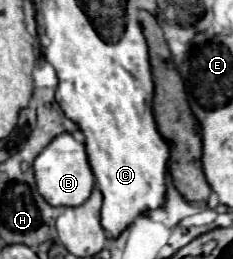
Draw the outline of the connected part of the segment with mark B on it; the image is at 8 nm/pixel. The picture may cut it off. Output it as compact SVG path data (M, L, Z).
M63 133L55 137L35 159L33 163L35 181L39 195L51 205L51 207L77 207L85 203L93 191L93 171L87 161L85 145L73 139L73 135Z

